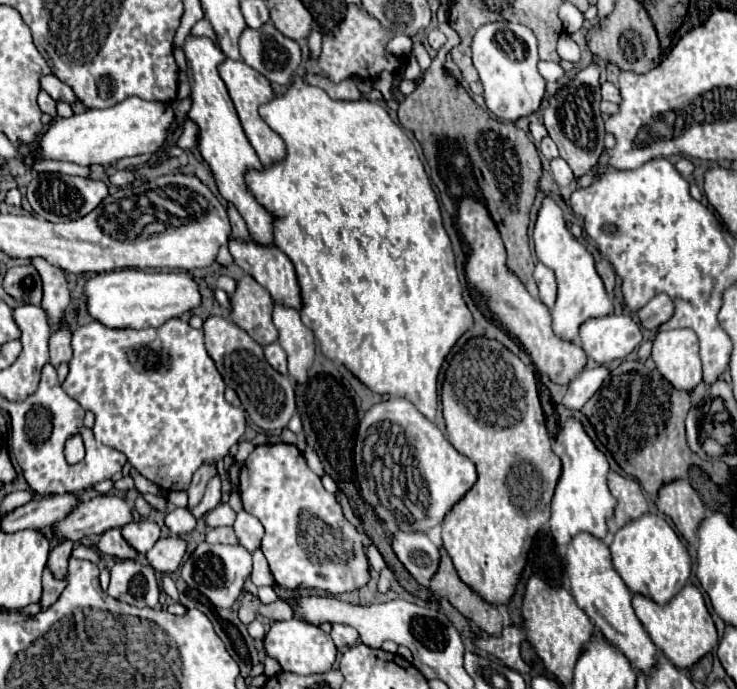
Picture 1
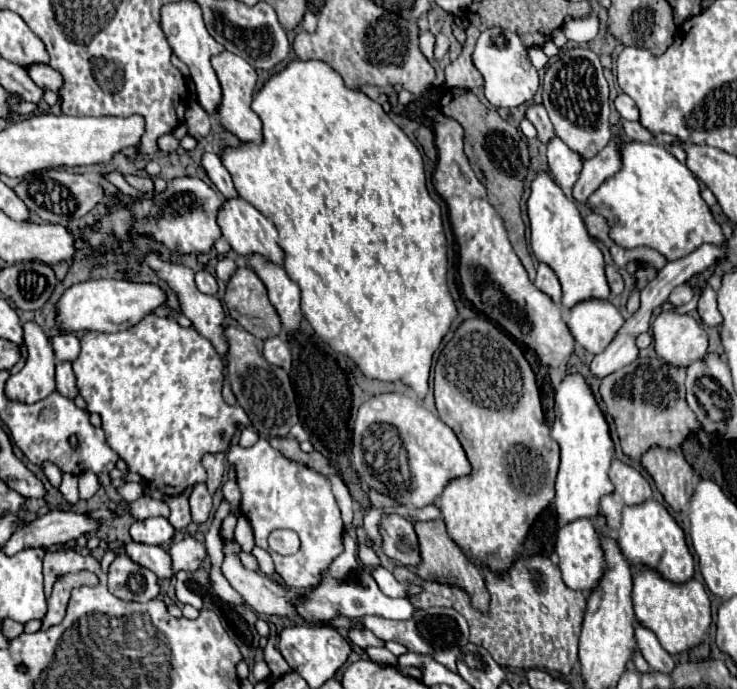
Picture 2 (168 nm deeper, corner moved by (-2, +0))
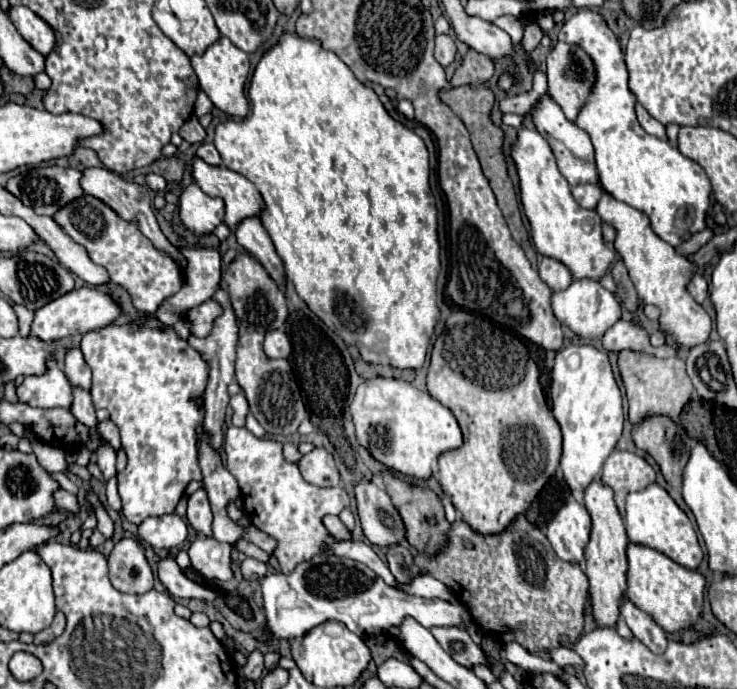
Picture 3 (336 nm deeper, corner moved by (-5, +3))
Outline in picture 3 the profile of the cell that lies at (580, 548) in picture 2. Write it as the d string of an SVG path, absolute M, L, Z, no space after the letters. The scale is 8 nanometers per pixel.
M578 502L564 504L548 522L546 538L550 540L556 556L570 564L584 562L584 548L590 540L590 514Z

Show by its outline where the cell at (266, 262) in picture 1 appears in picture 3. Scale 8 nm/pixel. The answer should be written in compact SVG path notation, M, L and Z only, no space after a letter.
M194 158L194 180L212 198L222 198L226 204L226 226L234 232L242 220L260 216L264 200L250 180L224 166L208 166Z

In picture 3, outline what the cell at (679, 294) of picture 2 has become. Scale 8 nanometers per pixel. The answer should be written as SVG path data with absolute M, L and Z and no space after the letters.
M694 274L694 278L688 282L688 292L690 292L690 296L696 300L696 302L704 302L704 298L706 298L706 294L708 294L708 284L706 284L706 280L702 278L702 274Z

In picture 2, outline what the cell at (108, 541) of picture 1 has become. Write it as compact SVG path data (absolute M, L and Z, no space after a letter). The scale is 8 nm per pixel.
M131 541L125 545L125 551L135 563L151 569L159 579L173 579L175 571L171 567L171 555L167 555L163 547L151 547Z

